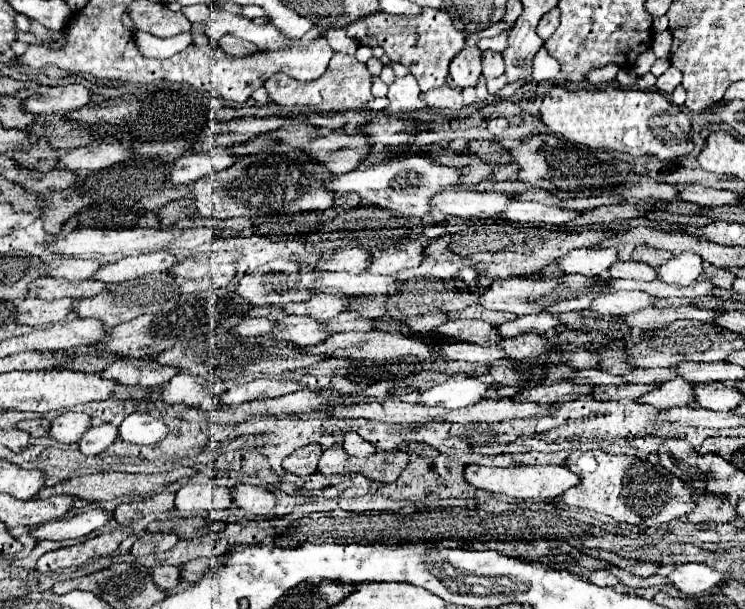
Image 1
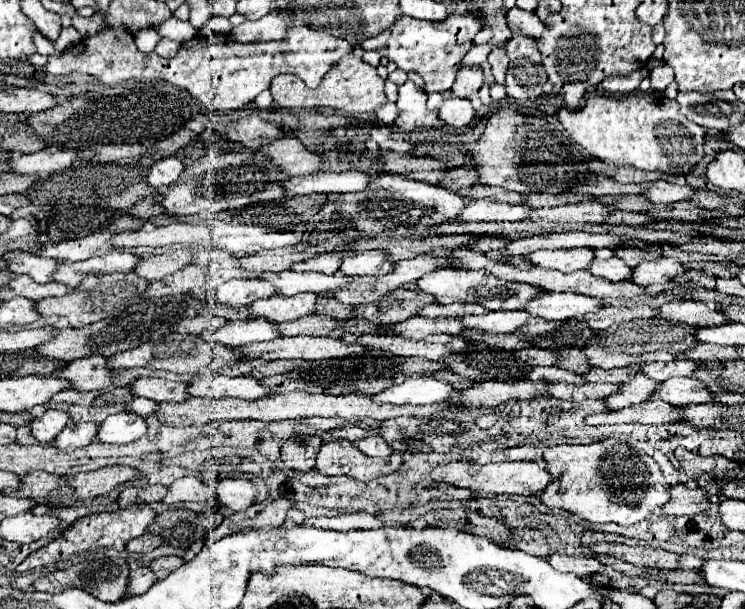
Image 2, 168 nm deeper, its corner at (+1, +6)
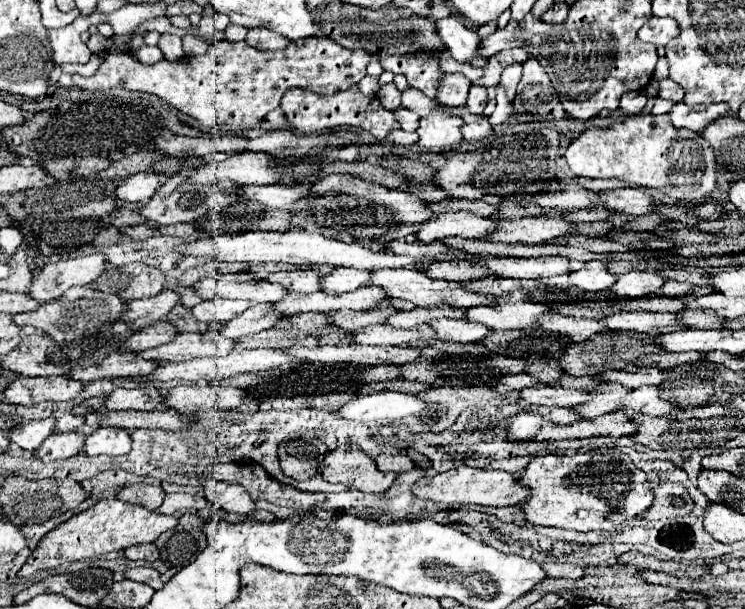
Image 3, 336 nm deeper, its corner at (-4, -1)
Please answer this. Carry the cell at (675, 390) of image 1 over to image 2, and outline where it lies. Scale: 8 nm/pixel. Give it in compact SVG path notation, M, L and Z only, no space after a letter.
M635 374L629 382L619 384L619 390L613 392L609 398L605 398L609 410L621 410L633 404L641 404L649 400L655 392L657 382L651 378L645 378L643 374Z

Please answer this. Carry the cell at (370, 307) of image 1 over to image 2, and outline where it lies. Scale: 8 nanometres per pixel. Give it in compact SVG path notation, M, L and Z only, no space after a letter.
M331 298L327 302L319 302L315 314L323 314L323 316L329 316L329 318L335 318L335 320L347 320L347 318L355 316L351 310L353 310L351 306L345 306L345 304Z

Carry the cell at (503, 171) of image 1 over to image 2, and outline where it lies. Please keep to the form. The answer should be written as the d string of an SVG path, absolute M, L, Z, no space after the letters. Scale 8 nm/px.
M455 168L455 170L449 170L445 174L445 180L439 182L439 186L447 188L447 190L459 190L459 188L467 188L471 184L477 182L477 172L473 168Z

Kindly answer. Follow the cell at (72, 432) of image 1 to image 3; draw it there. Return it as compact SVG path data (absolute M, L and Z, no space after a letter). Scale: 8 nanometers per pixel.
M48 417L48 419L26 421L26 423L16 425L14 429L8 431L8 437L18 447L22 447L26 451L36 451L44 443L44 439L54 433L54 429L56 429L56 419Z

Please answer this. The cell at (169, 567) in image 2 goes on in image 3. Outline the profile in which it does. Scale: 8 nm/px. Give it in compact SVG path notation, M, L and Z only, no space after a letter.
M134 567L134 569L128 569L124 575L126 575L126 579L146 583L152 589L162 589L164 587L164 583L160 579L160 573L154 567Z

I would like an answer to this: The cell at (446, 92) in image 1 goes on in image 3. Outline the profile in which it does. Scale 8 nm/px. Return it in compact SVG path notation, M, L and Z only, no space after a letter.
M476 117L472 123L462 125L462 135L466 141L478 141L487 137L490 133L491 125L486 121L486 117Z

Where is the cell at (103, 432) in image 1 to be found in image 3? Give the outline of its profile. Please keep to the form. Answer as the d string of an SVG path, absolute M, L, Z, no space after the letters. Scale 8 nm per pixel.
M54 433L36 451L36 457L42 459L42 461L70 459L84 449L84 441L86 441L84 433Z

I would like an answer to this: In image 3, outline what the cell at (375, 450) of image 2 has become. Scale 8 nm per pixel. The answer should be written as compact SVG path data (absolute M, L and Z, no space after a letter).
M378 455L376 465L380 471L392 471L392 473L404 473L414 467L412 459L406 455Z

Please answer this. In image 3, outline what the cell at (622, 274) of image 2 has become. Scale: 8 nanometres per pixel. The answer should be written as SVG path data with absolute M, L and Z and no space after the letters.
M588 261L570 273L570 285L582 291L606 291L616 283L618 275L610 273L602 261Z

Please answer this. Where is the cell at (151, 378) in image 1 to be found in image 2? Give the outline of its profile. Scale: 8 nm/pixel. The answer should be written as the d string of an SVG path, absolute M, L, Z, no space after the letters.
M89 356L79 358L75 362L69 362L63 370L55 372L57 378L63 378L71 382L71 388L77 392L89 392L89 390L103 390L109 386L111 370L105 368L105 358L101 356Z

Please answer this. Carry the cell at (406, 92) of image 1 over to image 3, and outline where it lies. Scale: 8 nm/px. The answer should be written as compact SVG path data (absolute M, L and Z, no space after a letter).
M430 111L426 117L422 117L418 121L418 145L422 149L428 151L450 151L454 149L452 145L458 145L462 141L462 133L460 133L460 125L462 119L460 117L452 117L448 113L440 113L440 111Z

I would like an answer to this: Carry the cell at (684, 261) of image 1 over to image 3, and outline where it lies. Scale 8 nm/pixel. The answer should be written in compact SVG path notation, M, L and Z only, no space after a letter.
M632 269L632 271L618 277L614 293L618 297L630 297L630 299L646 297L646 295L658 295L664 281L666 279L656 269L646 269L646 271Z

